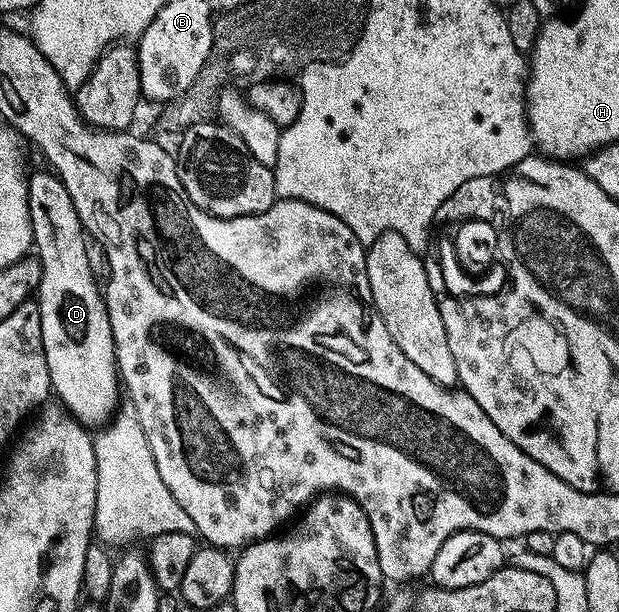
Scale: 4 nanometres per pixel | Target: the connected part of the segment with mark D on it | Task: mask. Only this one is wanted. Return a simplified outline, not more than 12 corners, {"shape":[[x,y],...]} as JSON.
{"shape":[[51,170],[28,175],[55,398],[85,427],[122,395],[89,236]]}

